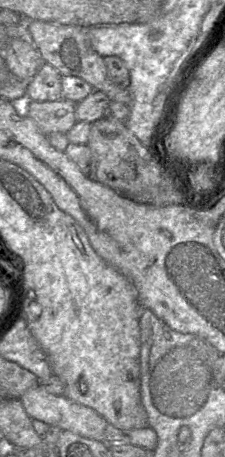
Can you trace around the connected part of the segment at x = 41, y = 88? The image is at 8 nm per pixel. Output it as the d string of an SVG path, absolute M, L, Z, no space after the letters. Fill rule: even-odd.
M43 63L36 75L26 82L26 101L51 102L62 99L62 75Z

